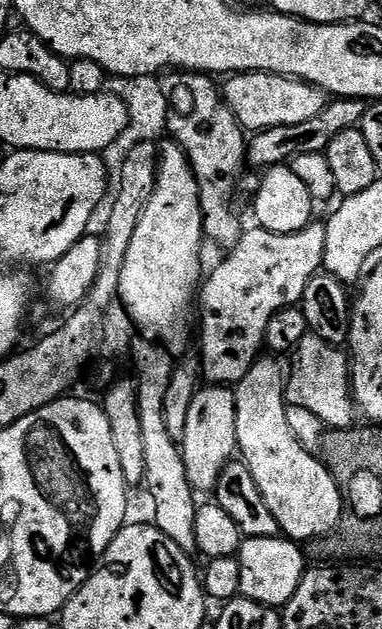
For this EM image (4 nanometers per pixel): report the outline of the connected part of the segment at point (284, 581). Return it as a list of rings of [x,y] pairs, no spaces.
[[[282,535],[269,538],[246,537],[240,543],[237,559],[241,566],[239,596],[276,610],[282,609],[283,605],[289,602],[289,598],[297,594],[297,586],[309,567],[304,559],[304,549],[296,541],[286,539]]]

